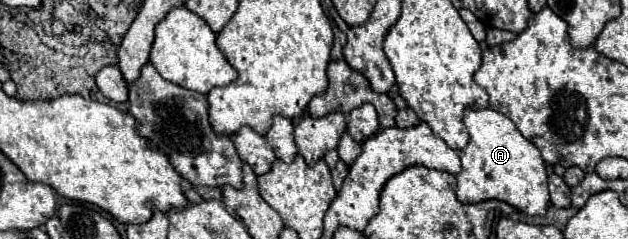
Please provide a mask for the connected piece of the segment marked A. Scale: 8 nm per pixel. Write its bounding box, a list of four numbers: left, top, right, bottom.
[456,107,550,215]

